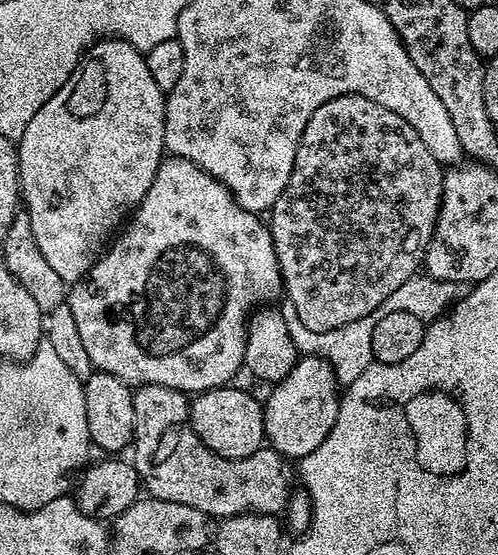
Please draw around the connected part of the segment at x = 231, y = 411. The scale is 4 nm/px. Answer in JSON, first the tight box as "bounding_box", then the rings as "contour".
{"bounding_box":[188,385,265,459],"contour":[[[237,385],[215,387],[209,391],[199,392],[191,400],[188,409],[188,422],[194,433],[214,453],[227,459],[245,459],[250,453],[265,446],[264,408],[261,400],[256,400],[248,391]]]}

